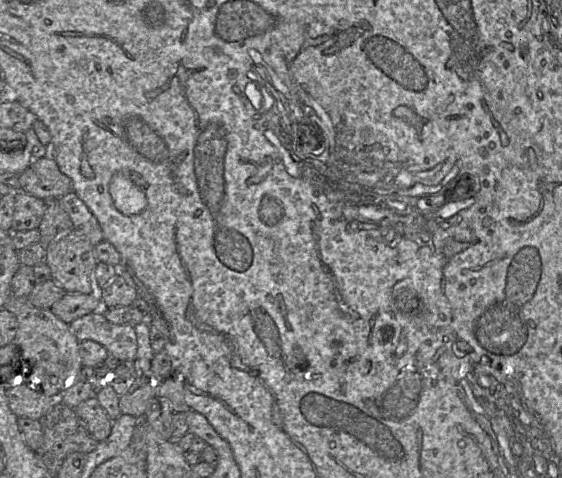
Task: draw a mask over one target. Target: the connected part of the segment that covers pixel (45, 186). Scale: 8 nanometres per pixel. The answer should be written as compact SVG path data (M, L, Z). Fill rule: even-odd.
M49 154L32 163L19 174L20 191L42 200L59 199L72 192L71 180L64 175Z

